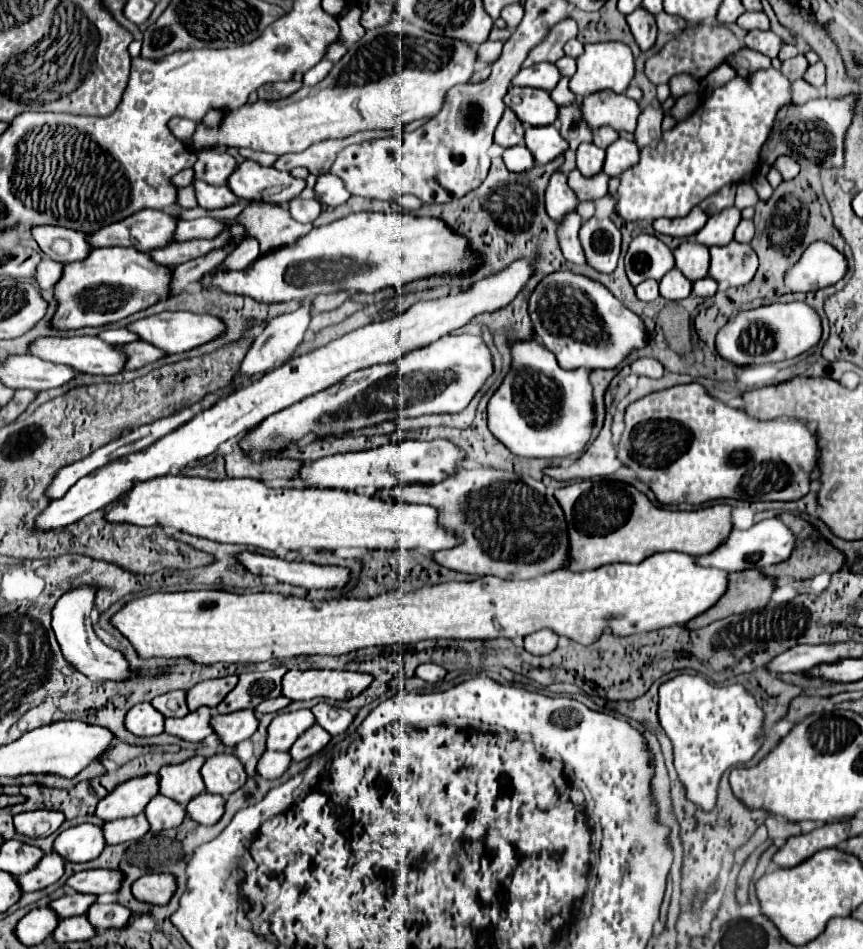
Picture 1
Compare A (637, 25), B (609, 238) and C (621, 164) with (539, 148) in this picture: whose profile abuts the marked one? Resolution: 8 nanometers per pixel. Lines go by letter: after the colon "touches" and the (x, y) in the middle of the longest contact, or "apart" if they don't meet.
A: apart
B: apart
C: apart

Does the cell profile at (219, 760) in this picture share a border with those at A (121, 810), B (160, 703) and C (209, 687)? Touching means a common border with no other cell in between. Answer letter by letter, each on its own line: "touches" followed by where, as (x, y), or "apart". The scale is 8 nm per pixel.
A: apart
B: apart
C: apart

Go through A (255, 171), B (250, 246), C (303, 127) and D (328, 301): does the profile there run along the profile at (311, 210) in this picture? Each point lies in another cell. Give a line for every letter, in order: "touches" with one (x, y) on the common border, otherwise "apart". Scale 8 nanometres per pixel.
A: touches (291, 199)
B: apart
C: apart
D: apart

